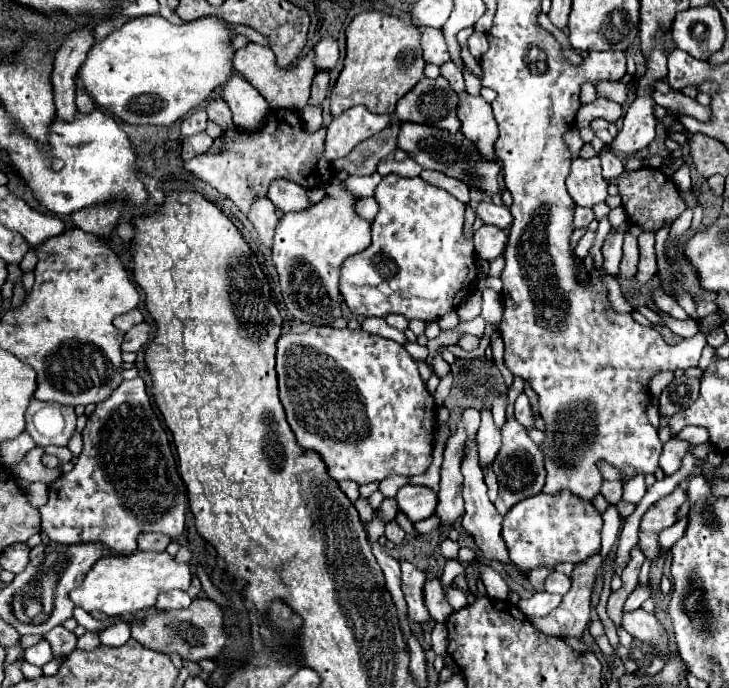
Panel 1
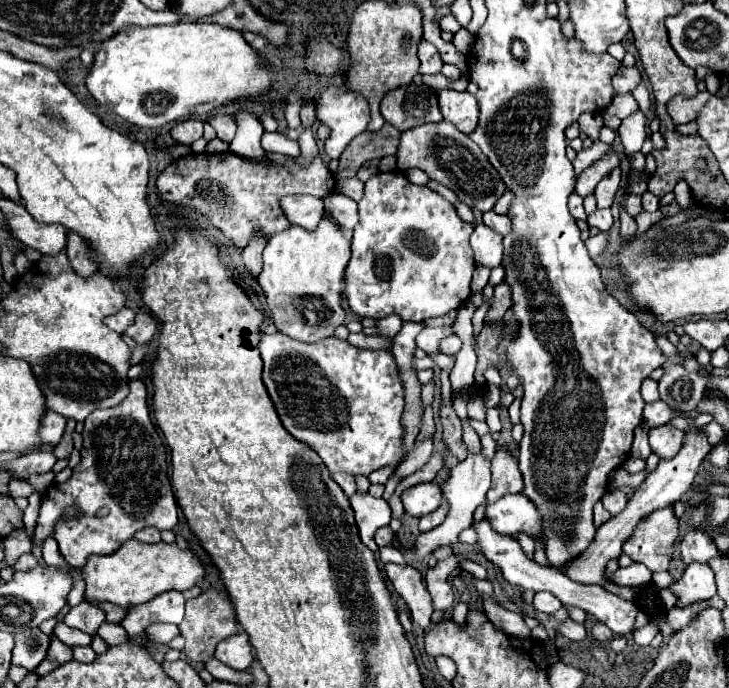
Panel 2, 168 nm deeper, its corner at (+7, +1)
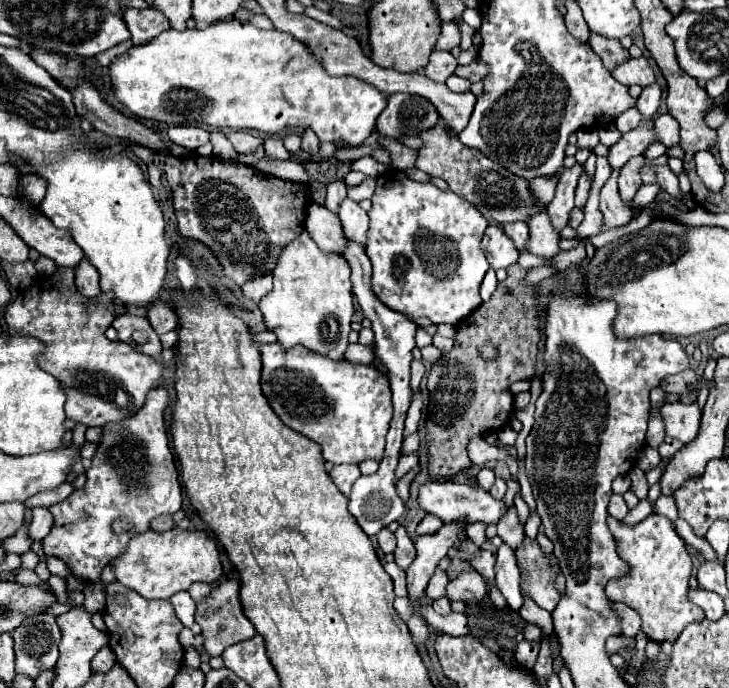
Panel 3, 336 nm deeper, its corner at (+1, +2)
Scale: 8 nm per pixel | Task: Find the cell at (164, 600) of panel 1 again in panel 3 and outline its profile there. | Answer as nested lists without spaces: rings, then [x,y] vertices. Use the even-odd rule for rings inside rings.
[[[179,592],[171,596],[171,604],[175,606],[175,614],[177,618],[183,622],[183,626],[191,628],[193,626],[193,614],[195,614],[195,602],[191,600],[189,592]]]

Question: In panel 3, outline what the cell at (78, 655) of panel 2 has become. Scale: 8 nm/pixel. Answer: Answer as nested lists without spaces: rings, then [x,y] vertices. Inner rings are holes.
[[[105,646],[103,650],[99,650],[93,660],[91,660],[91,668],[95,672],[107,672],[111,666],[115,664],[115,654],[109,650],[109,646]]]

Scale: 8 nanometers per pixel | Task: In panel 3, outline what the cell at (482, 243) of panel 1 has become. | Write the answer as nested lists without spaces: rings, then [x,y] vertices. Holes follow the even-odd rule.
[[[497,224],[487,226],[481,246],[483,246],[483,254],[487,256],[493,270],[509,268],[519,258],[519,250],[515,250],[515,244],[511,242],[511,238],[507,238],[503,228]]]

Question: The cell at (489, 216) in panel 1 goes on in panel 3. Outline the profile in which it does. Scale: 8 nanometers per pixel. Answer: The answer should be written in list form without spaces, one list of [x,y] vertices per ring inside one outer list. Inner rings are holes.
[[[507,222],[507,224],[503,224],[503,230],[505,230],[505,234],[515,242],[517,250],[519,250],[519,252],[525,252],[525,242],[527,242],[527,238],[529,238],[529,228],[527,228],[527,224],[525,224],[525,222]]]

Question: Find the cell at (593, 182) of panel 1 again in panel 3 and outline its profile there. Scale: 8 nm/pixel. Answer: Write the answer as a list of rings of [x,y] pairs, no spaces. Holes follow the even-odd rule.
[[[643,122],[637,128],[625,132],[617,144],[609,148],[609,164],[613,170],[619,170],[625,166],[625,162],[641,152],[647,150],[651,142],[657,142],[653,132],[653,122]]]

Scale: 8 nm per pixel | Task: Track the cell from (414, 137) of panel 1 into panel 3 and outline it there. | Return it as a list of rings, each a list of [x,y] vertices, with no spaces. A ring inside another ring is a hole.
[[[437,124],[431,130],[425,130],[419,134],[423,140],[423,146],[419,148],[419,156],[415,162],[415,168],[423,170],[429,176],[443,178],[449,184],[449,190],[471,202],[485,218],[493,218],[499,224],[515,222],[515,220],[527,220],[529,216],[543,210],[543,206],[537,206],[535,200],[529,194],[527,180],[511,174],[503,166],[495,164],[487,156],[483,156],[479,150],[463,146],[457,136],[451,136],[451,132]]]

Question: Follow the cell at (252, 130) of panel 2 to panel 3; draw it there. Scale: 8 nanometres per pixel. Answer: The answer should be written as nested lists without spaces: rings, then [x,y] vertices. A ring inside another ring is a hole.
[[[263,156],[261,160],[257,160],[255,164],[263,174],[271,174],[289,182],[309,182],[303,164],[301,162],[293,162],[293,160],[273,160],[271,156]]]

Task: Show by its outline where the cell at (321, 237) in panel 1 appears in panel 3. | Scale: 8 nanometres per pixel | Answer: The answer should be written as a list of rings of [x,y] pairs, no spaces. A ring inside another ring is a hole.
[[[303,230],[299,238],[287,244],[283,254],[279,254],[273,280],[273,290],[261,298],[259,308],[267,328],[277,334],[277,342],[285,348],[303,344],[317,354],[343,358],[353,316],[351,268],[347,266],[347,260],[341,254],[323,254]]]

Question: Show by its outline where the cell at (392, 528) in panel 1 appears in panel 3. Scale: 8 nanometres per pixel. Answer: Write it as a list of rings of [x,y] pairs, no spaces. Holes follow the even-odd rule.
[[[383,528],[379,534],[377,534],[377,542],[379,542],[379,548],[389,554],[395,550],[395,534],[389,530],[389,528]]]

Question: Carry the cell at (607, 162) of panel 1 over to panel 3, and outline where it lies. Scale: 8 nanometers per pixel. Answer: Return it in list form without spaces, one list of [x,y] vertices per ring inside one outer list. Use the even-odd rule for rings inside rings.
[[[612,170],[611,176],[605,186],[601,188],[601,212],[605,216],[605,230],[613,228],[613,226],[623,226],[633,218],[633,212],[629,208],[623,206],[621,198],[619,198],[618,176],[619,170]]]

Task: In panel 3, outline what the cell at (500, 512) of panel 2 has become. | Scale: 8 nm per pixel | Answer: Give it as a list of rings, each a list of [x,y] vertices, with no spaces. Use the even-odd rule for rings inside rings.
[[[425,482],[419,488],[419,506],[433,516],[439,516],[443,522],[453,522],[453,520],[465,520],[467,522],[485,522],[485,524],[497,524],[505,512],[509,510],[509,506],[503,500],[495,500],[491,498],[489,492],[485,492],[483,488],[471,488],[465,484],[457,484],[457,482]]]

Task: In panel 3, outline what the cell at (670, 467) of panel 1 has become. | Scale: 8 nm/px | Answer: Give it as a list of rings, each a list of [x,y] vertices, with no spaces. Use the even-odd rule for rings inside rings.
[[[671,402],[661,408],[661,418],[665,424],[665,434],[669,438],[681,440],[687,444],[691,438],[695,438],[701,422],[701,410],[699,406],[693,404],[683,404],[683,402]]]

